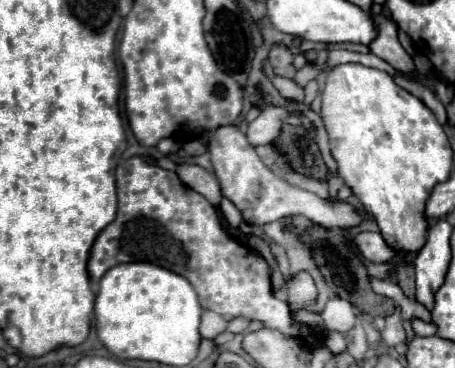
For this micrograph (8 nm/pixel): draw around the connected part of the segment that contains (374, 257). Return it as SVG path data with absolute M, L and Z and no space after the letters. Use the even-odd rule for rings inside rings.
M358 233L354 237L354 243L366 261L386 263L394 257L394 251L386 245L380 233Z

